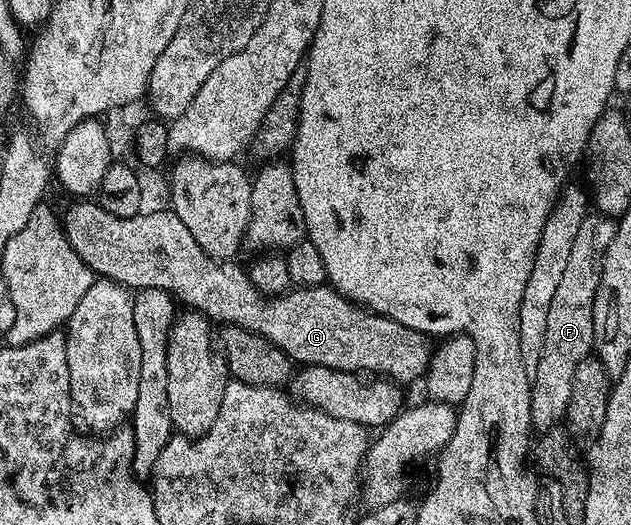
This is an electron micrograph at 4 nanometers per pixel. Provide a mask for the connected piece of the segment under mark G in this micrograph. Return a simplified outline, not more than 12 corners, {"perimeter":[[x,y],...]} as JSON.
{"perimeter":[[170,208],[61,213],[96,278],[164,289],[303,367],[420,380],[418,333],[330,284],[265,297]]}

